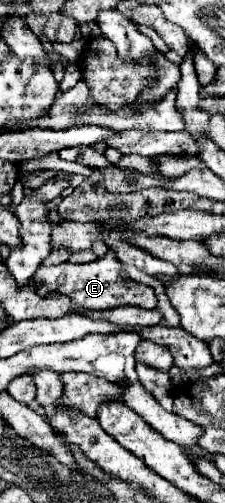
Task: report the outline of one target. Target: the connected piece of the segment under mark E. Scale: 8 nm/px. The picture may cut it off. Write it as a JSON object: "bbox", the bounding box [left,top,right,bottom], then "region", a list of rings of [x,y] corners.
{"bbox":[34,250,157,312],"region":[[[108,250],[104,258],[90,264],[66,262],[50,268],[40,268],[34,274],[34,286],[38,286],[38,296],[48,296],[48,294],[70,296],[70,300],[74,300],[74,312],[106,310],[106,308],[118,308],[118,306],[138,306],[138,308],[152,310],[157,305],[154,290],[146,284],[134,282],[128,276],[124,276],[124,270],[120,268],[120,262],[112,250]]]}

